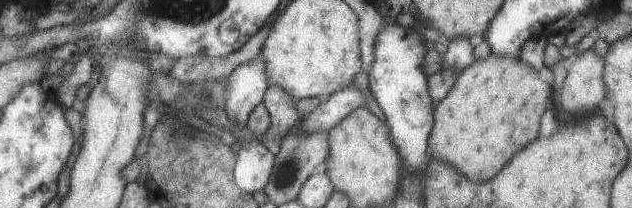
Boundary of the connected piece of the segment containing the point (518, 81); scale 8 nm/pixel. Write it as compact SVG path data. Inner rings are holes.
M491 54L486 59L473 61L456 76L455 85L447 97L434 107L434 127L428 140L429 155L457 167L461 175L475 183L493 179L517 151L525 149L525 145L539 137L539 121L549 107L550 97L553 97L551 92L552 86L521 59Z

